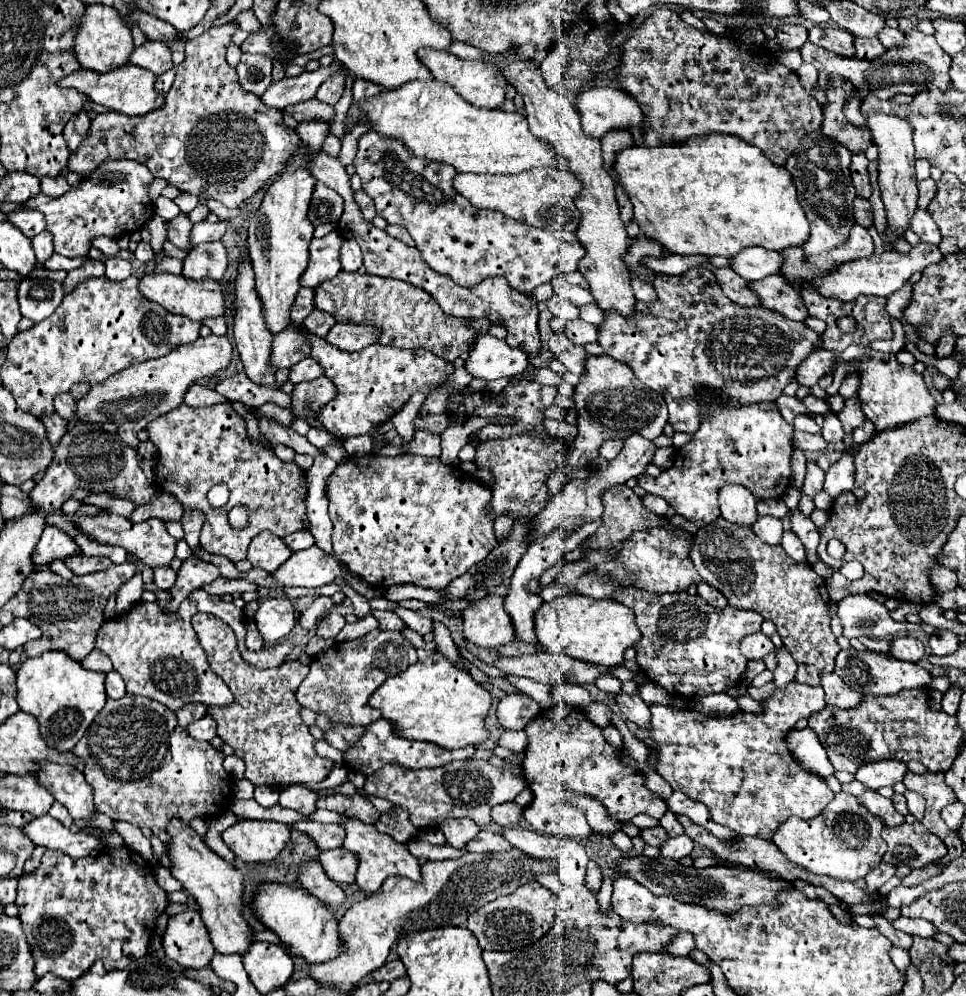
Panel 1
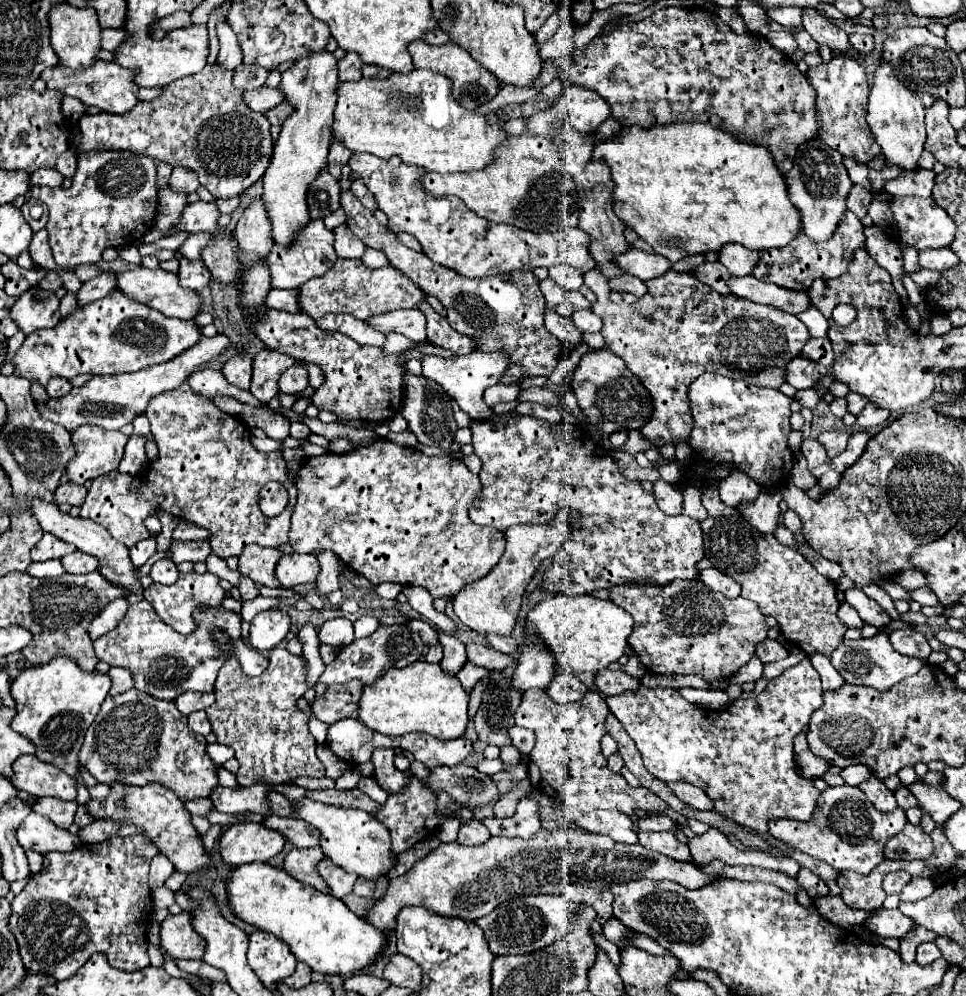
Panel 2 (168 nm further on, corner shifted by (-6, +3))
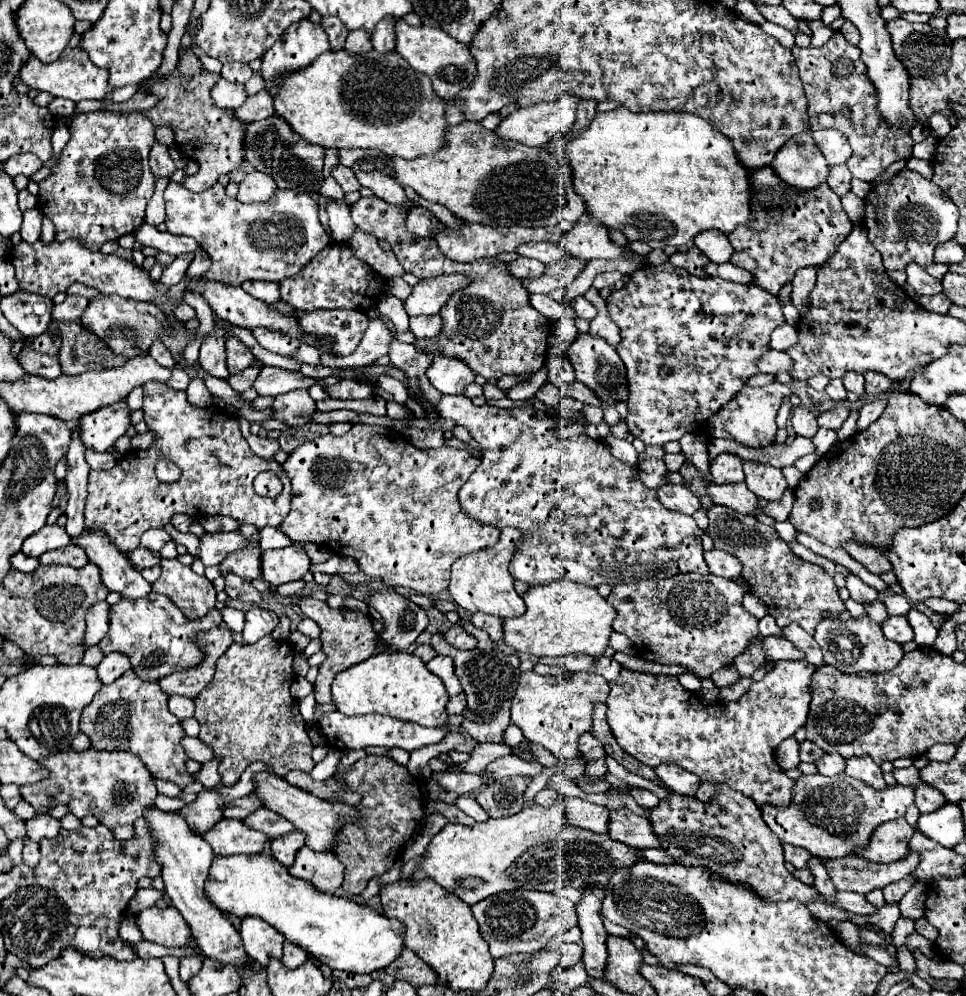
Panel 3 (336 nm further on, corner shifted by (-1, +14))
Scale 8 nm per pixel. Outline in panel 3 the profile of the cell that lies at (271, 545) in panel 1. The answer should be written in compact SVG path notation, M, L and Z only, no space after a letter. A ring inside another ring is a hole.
M250 544L244 550L232 552L220 564L220 572L222 572L222 576L236 574L240 578L246 578L248 582L252 582L254 578L260 578L260 574L262 574L262 570L260 570L260 546Z

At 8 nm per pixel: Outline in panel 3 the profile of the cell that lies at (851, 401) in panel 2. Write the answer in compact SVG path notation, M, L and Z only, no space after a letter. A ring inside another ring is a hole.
M850 372L848 376L842 378L842 382L844 382L844 386L846 386L848 392L854 392L858 396L864 394L864 376L856 376L854 372Z

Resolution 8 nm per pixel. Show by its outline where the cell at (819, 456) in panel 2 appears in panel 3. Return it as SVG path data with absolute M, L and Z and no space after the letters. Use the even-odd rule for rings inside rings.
M792 406L792 428L796 434L812 438L818 430L818 422L816 422L816 414L806 408L806 406Z

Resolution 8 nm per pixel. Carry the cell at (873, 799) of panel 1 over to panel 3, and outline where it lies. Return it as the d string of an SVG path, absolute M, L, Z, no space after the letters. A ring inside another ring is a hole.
M856 756L856 758L846 758L846 768L844 774L862 780L864 784L870 784L872 788L880 790L886 788L886 782L882 778L882 770L878 764L874 764L868 756Z

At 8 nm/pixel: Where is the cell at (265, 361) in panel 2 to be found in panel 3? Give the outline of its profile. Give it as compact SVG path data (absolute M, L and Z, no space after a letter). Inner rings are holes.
M254 362L254 364L252 364L250 368L246 368L244 372L230 374L226 382L232 386L232 390L236 390L236 392L244 392L244 390L252 388L252 382L256 380L256 376L258 376L260 368L262 368L262 364L260 364L260 362Z

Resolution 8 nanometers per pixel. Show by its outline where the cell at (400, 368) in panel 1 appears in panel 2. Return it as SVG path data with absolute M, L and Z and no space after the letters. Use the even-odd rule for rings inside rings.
M269 309L265 319L255 323L255 335L271 349L293 355L297 361L319 365L325 373L325 383L315 391L311 403L317 409L335 413L339 419L357 419L373 425L393 419L403 405L401 375L407 365L401 363L401 353L385 353L381 347L361 347L353 339L333 331L321 331L305 313L287 313Z

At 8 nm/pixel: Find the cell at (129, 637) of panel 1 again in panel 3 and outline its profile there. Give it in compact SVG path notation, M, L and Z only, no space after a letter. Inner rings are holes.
M150 592L140 600L120 600L110 608L110 630L98 644L104 654L122 652L130 658L132 668L142 680L160 680L178 670L186 670L202 662L204 652L200 652L194 642L196 632L210 630L222 624L222 614L218 608L212 608L200 620L188 620L168 596Z

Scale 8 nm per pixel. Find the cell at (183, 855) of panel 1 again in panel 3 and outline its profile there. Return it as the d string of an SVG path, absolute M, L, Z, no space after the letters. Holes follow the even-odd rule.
M92 746L76 752L70 748L56 752L56 756L44 756L38 760L38 764L48 770L48 778L40 780L34 786L22 786L22 800L26 800L34 808L66 804L68 812L78 818L92 814L100 824L112 830L116 840L128 840L134 836L134 820L154 804L154 798L158 794L152 774L132 752L96 750Z

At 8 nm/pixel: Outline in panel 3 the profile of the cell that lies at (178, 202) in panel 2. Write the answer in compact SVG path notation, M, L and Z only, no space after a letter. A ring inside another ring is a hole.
M154 142L152 152L150 152L150 168L152 168L154 176L166 176L166 178L172 176L172 172L176 170L176 166L172 162L168 146L164 146L160 142Z

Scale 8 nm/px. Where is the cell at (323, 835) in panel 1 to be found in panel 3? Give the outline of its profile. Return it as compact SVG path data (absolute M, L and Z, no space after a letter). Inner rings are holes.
M258 808L256 812L244 818L244 824L248 824L248 828L252 830L264 832L268 838L276 838L294 830L294 826L288 824L288 820L284 820L282 816L276 816L268 808Z

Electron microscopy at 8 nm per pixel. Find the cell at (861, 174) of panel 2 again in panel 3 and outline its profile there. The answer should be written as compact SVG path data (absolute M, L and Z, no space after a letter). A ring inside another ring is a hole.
M816 130L816 132L812 132L812 138L816 140L816 146L820 148L820 152L824 154L824 158L828 160L830 166L844 164L852 156L850 144L842 132Z

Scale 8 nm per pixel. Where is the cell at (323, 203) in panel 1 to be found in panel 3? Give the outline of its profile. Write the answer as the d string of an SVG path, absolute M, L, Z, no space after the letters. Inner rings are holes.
M270 116L260 122L250 122L244 126L244 160L250 162L256 170L268 172L278 188L308 192L312 198L320 194L322 188L322 166L324 166L324 148L316 144L308 144L300 138L282 118Z

